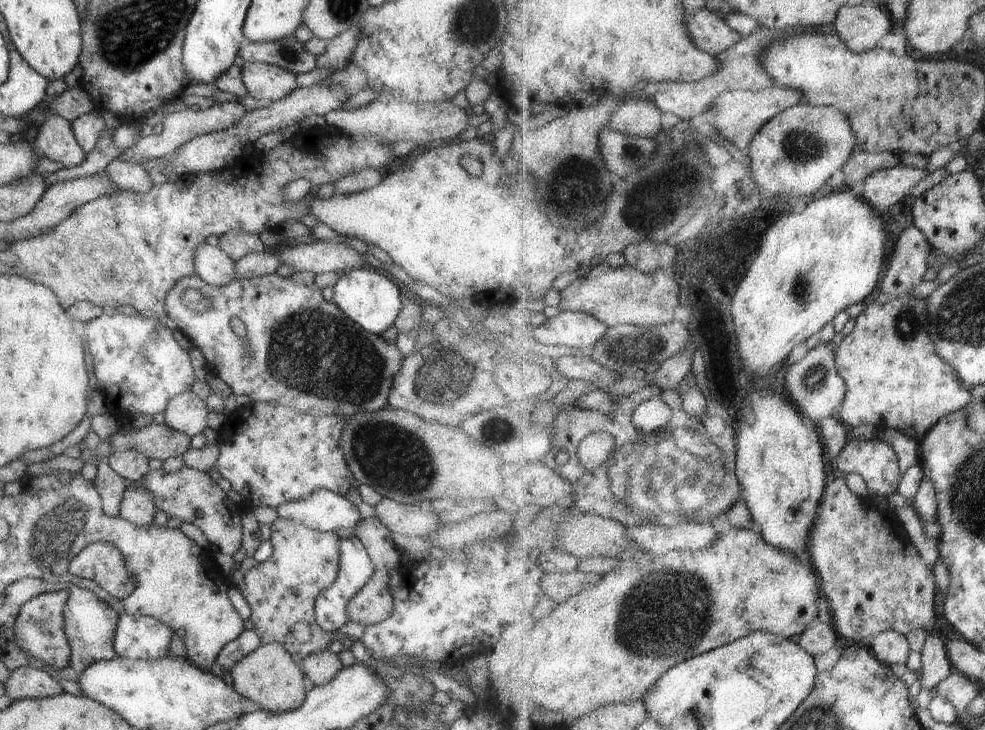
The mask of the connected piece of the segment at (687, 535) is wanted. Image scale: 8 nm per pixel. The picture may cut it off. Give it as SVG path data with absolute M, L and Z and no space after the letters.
M693 521L674 528L647 524L628 530L629 538L639 544L640 551L652 558L664 556L670 551L706 550L717 542L720 535L710 522L701 524Z

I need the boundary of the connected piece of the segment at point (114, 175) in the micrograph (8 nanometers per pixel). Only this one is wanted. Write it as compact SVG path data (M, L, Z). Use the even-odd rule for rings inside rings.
M113 158L107 162L102 171L118 188L134 192L145 192L152 186L145 168L141 165L125 162L121 158Z

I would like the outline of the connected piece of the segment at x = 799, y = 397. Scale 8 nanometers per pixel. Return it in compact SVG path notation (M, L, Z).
M819 343L797 364L787 368L785 392L810 420L821 423L829 416L839 417L848 395L845 378L837 372L837 352L829 344Z

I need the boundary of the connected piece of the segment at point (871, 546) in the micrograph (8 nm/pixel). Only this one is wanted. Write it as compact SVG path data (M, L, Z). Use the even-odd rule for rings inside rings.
M844 476L835 478L825 488L825 499L809 536L808 558L820 578L824 594L830 601L832 624L843 638L865 640L881 632L899 632L907 637L913 628L923 628L927 633L938 632L935 596L938 588L932 568L927 568L925 560L911 543L909 534L897 518L893 508L881 510L871 499L863 499L849 490Z

